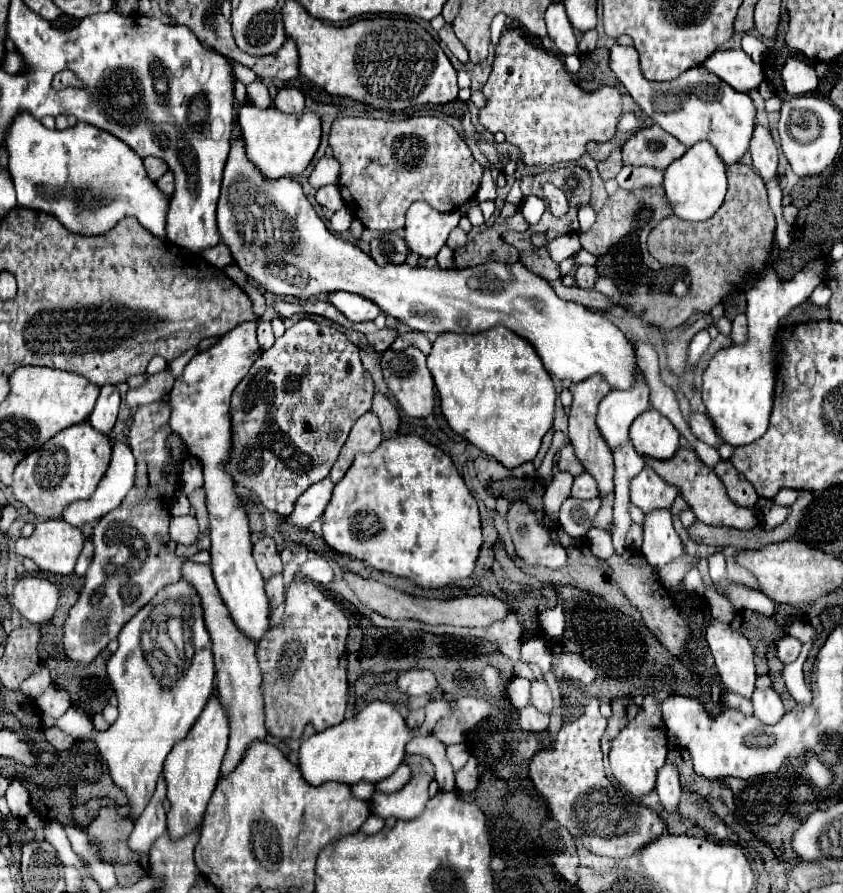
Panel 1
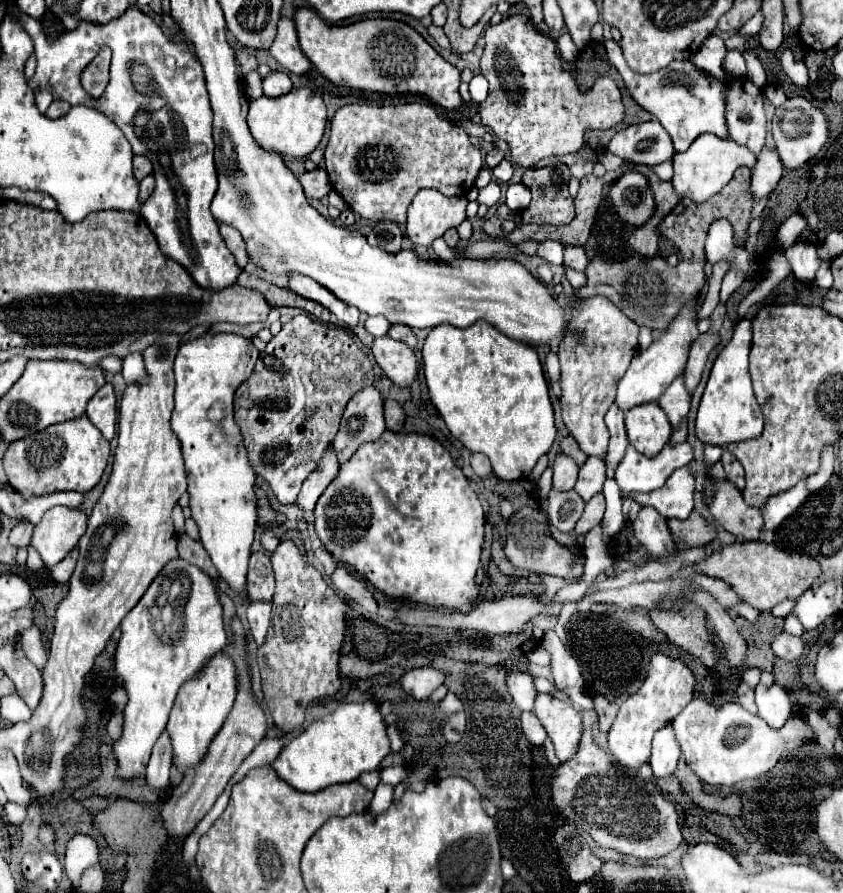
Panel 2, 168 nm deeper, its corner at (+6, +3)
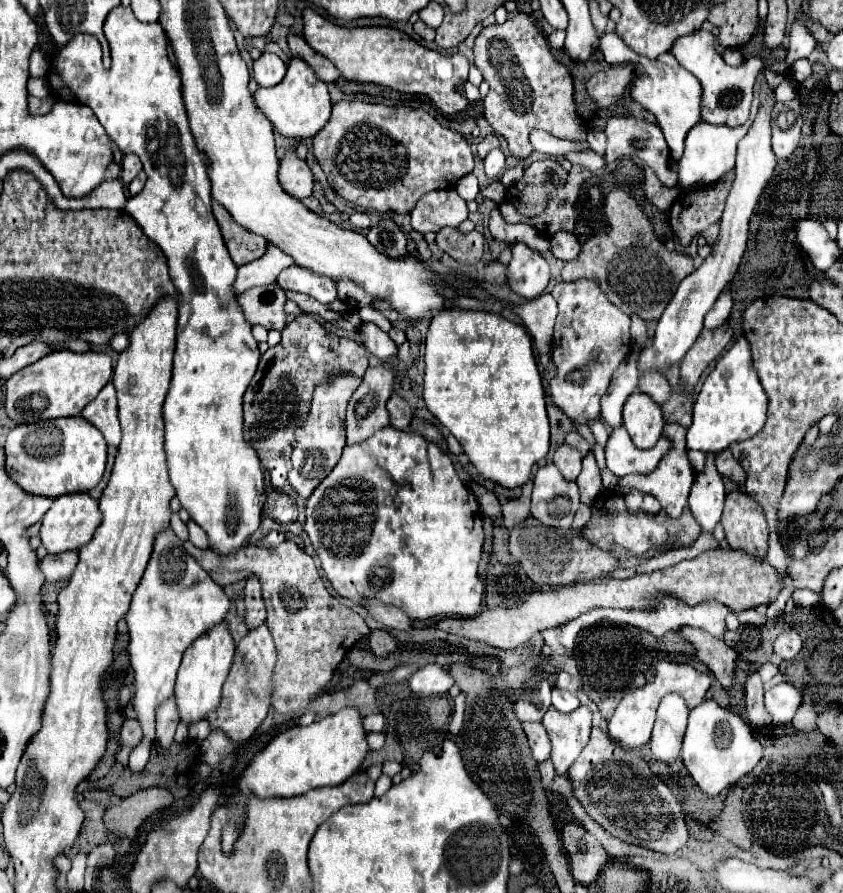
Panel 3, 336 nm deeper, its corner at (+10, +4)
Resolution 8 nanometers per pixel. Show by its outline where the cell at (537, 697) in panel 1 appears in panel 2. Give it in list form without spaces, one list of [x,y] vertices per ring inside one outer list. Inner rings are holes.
[[[539,693],[535,697],[535,715],[543,723],[547,735],[551,737],[559,761],[573,757],[579,737],[581,737],[581,715],[565,699],[555,695]]]

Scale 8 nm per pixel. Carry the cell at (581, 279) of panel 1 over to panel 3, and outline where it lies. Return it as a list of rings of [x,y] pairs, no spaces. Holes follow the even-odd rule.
[[[555,232],[551,238],[549,238],[549,244],[551,244],[551,252],[555,258],[563,260],[563,262],[569,262],[569,260],[575,260],[575,256],[579,254],[581,246],[575,238],[575,234],[571,232]]]

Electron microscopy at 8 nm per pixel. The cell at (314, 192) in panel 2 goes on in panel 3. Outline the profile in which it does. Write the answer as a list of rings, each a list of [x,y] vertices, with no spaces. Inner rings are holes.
[[[289,150],[279,158],[279,172],[277,174],[279,174],[279,184],[293,198],[303,200],[303,198],[311,196],[313,182],[315,182],[311,168],[307,166],[305,160],[301,160],[297,156],[295,150]]]

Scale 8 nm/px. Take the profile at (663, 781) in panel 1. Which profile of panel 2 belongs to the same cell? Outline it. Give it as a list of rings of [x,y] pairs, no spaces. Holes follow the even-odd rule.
[[[669,723],[663,729],[659,729],[659,733],[655,733],[653,737],[653,751],[651,751],[649,765],[653,769],[655,779],[673,775],[679,755],[681,755],[681,749],[671,733],[671,723]]]

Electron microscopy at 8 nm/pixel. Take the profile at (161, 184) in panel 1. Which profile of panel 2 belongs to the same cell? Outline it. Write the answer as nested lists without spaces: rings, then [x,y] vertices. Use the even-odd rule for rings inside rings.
[[[147,175],[147,177],[145,177],[143,181],[141,181],[141,191],[139,191],[139,199],[141,199],[141,201],[147,201],[147,199],[151,197],[153,189],[155,189],[155,177],[153,177],[153,175]]]

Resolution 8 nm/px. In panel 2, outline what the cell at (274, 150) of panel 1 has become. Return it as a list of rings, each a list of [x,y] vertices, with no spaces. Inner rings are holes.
[[[307,87],[293,89],[291,93],[279,99],[261,97],[257,101],[251,101],[247,113],[249,131],[263,149],[279,153],[281,157],[295,157],[295,159],[307,157],[319,145],[325,133],[325,123],[327,123],[325,103],[319,95],[311,93],[311,89]]]

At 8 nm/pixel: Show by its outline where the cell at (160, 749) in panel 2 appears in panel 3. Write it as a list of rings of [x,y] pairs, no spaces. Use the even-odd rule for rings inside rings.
[[[175,696],[167,698],[163,704],[157,706],[157,742],[161,744],[161,748],[169,748],[173,744],[173,736],[175,736],[175,728],[179,724],[179,708],[175,702]]]

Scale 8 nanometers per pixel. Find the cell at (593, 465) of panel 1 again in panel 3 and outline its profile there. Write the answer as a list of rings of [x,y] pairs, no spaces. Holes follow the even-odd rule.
[[[595,280],[559,282],[551,292],[559,304],[551,360],[557,366],[549,392],[553,402],[579,424],[599,416],[599,400],[607,392],[615,368],[631,350],[629,316],[601,292]]]

